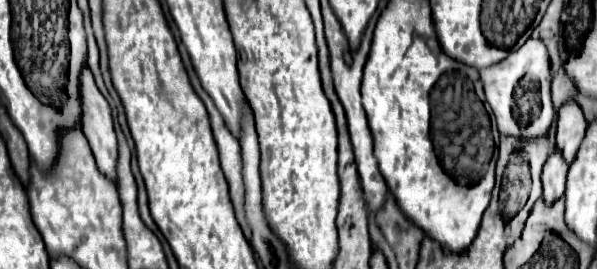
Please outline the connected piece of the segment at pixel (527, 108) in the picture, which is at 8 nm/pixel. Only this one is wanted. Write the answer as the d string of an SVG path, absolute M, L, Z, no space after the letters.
M528 39L520 49L512 51L504 61L480 71L486 101L490 103L498 131L516 141L540 139L548 133L554 119L554 107L550 101L550 59L546 47L538 39Z

